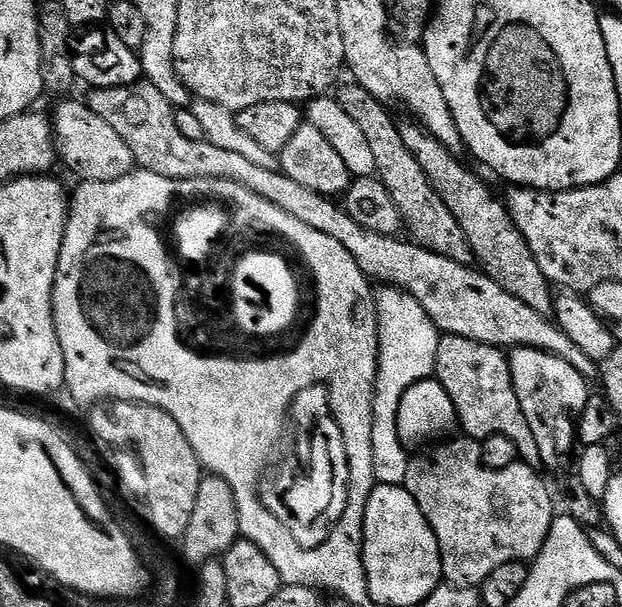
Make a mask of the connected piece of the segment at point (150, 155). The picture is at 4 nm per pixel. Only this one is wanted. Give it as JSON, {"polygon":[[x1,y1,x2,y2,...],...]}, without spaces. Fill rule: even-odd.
{"polygon":[[142,79,127,87,93,89,90,94,87,97,89,109,95,111,99,119,111,123,115,131,119,131,123,143,131,147,133,160,140,168,172,181,186,183,238,181,253,190,255,195,283,207,283,211,295,215,295,219,307,223,307,227,323,231,323,235,331,235,335,243,343,243,345,250,352,255,355,263,359,263,370,282,399,288,419,299,423,311,431,315,442,334,463,336,464,339,496,346,502,351,538,349,571,363,571,367,575,367,575,371,579,371,586,379,598,376,598,362,587,359,587,355,579,351,571,339,567,339,554,320,527,307,527,303,515,299,515,295,507,295,507,291,503,291,503,287,482,273,480,268,455,263,455,259,432,253,409,239,401,241,397,237,367,231,367,227,355,223,355,219,351,219,351,215,347,215,334,198,324,197,319,195,319,191,310,191,300,183,295,183,295,179,280,169,267,171,246,160,238,152,215,147,207,140,187,139,187,135,179,131,179,123,175,123,174,106,147,80]]}

